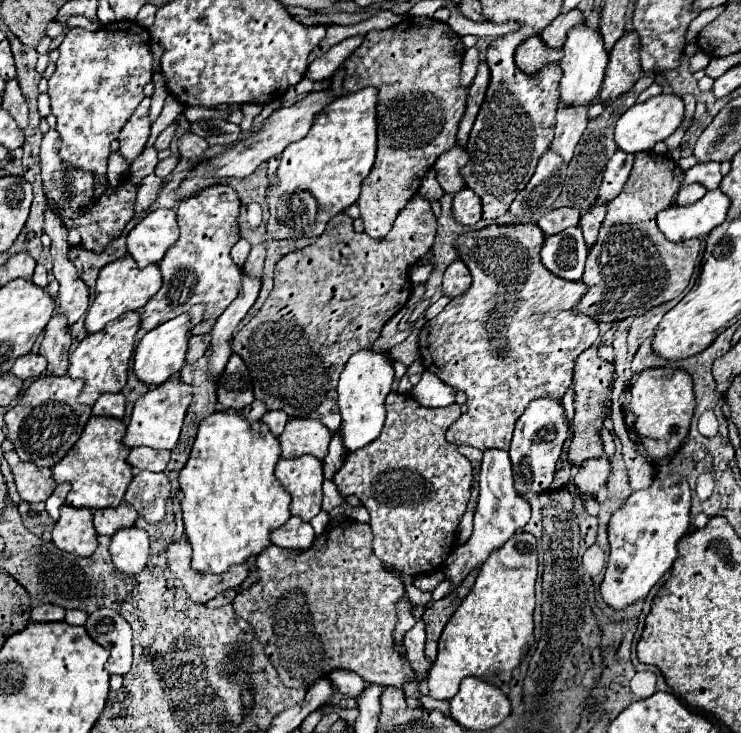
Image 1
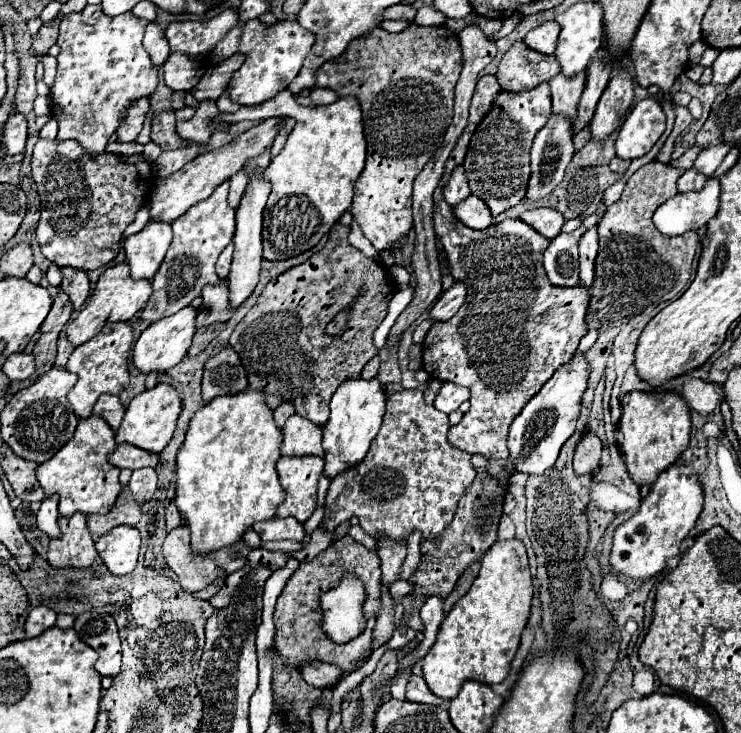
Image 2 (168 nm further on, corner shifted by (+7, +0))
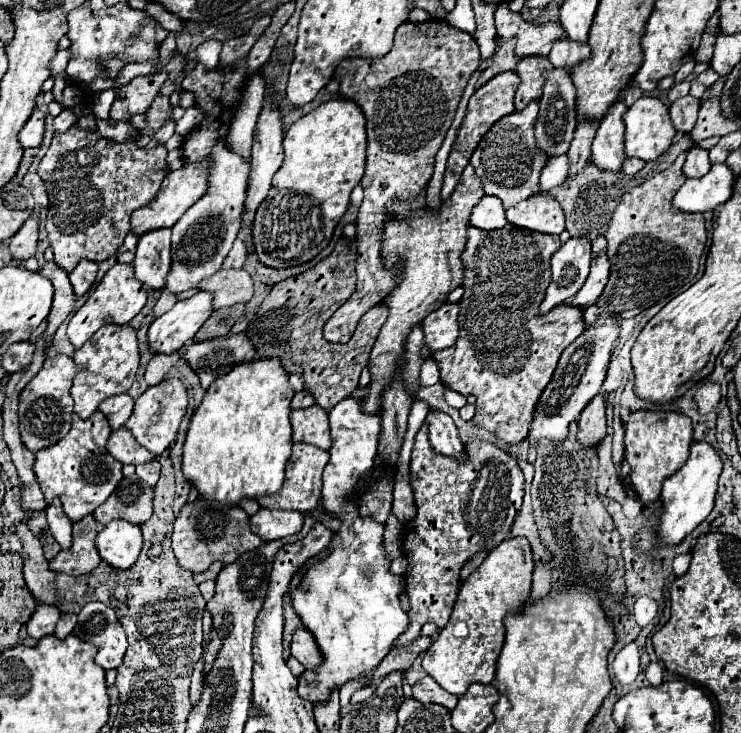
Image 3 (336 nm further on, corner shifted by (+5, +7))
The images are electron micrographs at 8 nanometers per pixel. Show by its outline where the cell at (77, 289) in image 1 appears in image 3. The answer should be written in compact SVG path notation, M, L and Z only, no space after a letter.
M81 259L79 265L69 273L69 279L71 279L71 285L73 285L73 291L77 297L85 295L91 285L95 283L95 277L97 277L97 263L95 261L89 261L89 259Z

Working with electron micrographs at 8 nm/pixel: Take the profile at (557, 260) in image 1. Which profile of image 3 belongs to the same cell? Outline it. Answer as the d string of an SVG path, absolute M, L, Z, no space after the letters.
M569 239L553 257L551 257L551 271L553 279L547 287L545 299L541 303L541 313L549 313L557 305L569 303L577 289L587 281L591 269L591 243L589 239Z

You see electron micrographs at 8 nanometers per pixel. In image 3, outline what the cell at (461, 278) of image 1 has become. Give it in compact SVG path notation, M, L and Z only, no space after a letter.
M445 303L441 309L433 311L423 321L423 335L425 335L425 347L433 351L449 349L457 341L459 333L459 305L457 303Z

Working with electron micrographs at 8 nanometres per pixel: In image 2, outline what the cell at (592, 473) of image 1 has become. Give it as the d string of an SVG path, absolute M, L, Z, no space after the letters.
M587 432L575 450L575 458L573 458L575 472L577 474L595 474L599 470L601 452L603 452L601 440L595 434Z

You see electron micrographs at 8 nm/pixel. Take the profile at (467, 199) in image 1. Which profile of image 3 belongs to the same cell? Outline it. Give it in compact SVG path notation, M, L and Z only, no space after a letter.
M485 195L471 213L471 225L485 231L503 229L507 225L507 219L505 219L505 209L501 201L497 197Z

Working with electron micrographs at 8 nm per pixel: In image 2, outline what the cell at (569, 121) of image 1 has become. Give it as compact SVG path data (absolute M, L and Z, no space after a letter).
M585 72L571 76L571 78L557 74L549 84L551 84L551 98L553 98L553 114L561 114L561 116L569 118L569 122L573 126L579 98L581 98L581 92L585 86Z

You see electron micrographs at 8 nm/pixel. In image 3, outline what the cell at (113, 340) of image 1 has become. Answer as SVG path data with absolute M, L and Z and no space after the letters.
M105 325L101 327L81 349L75 351L75 363L81 367L77 373L73 387L71 387L71 397L75 401L75 413L81 419L91 417L99 403L105 401L107 397L121 395L129 391L133 385L137 367L139 367L139 347L137 347L137 333L129 325Z

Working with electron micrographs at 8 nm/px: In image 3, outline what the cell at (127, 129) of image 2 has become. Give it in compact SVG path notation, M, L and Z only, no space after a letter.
M157 71L153 75L139 75L127 85L113 87L115 103L111 107L113 121L127 121L135 113L145 113L151 101L157 97L161 85L167 81L167 71Z

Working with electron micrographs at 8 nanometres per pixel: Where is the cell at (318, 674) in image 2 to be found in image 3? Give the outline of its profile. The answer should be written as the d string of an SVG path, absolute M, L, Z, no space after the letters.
M299 625L293 631L293 639L291 639L291 655L305 665L305 669L315 669L321 663L321 653L317 649L317 643L313 639L313 635Z

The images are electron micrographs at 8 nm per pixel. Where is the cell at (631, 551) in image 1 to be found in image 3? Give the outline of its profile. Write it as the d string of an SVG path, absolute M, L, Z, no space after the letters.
M693 441L691 443L691 455L689 455L687 463L663 483L663 491L661 491L663 515L659 521L657 545L679 543L701 521L707 519L707 515L713 511L713 505L715 505L717 479L719 479L721 471L723 471L723 461L721 461L719 453L715 451L715 447L705 443L705 441Z

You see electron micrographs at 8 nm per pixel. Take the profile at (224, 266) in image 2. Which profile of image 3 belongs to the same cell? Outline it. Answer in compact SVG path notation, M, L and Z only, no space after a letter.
M239 237L239 239L233 243L233 249L229 251L229 255L225 257L225 261L223 261L223 267L225 267L225 269L227 269L227 267L241 269L241 267L243 267L243 263L245 263L245 259L247 259L247 249L245 249L245 243L243 243L243 239Z

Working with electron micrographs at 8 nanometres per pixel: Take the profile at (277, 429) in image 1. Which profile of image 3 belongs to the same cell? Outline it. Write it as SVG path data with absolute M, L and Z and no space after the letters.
M305 391L295 393L295 397L293 397L293 401L291 401L291 407L293 407L293 409L303 409L303 407L309 407L309 405L315 405L313 395L309 395L309 393L305 393Z

